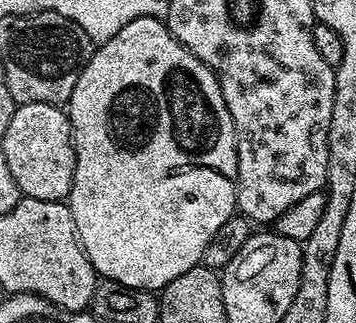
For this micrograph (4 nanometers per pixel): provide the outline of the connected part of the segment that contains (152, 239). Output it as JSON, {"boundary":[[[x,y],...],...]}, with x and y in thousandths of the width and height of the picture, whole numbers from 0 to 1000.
{"boundary":[[[385,53],[385,65],[362,65],[362,77],[351,77],[351,90],[329,102],[329,115],[306,115],[306,127],[275,136],[258,155],[228,238],[216,238],[216,263],[205,263],[199,313],[185,322],[183,341],[188,365],[199,375],[199,427],[211,437],[211,545],[194,638],[205,659],[205,684],[216,697],[222,755],[250,796],[270,854],[315,864],[374,895],[444,907],[463,882],[475,882],[475,870],[486,870],[486,858],[508,858],[508,845],[531,845],[531,833],[562,824],[576,759],[598,746],[598,721],[610,721],[610,709],[621,709],[621,697],[632,697],[632,684],[643,684],[643,672],[666,653],[660,390],[604,229],[565,186],[542,176],[531,152],[520,152],[489,121],[458,59]]]}

